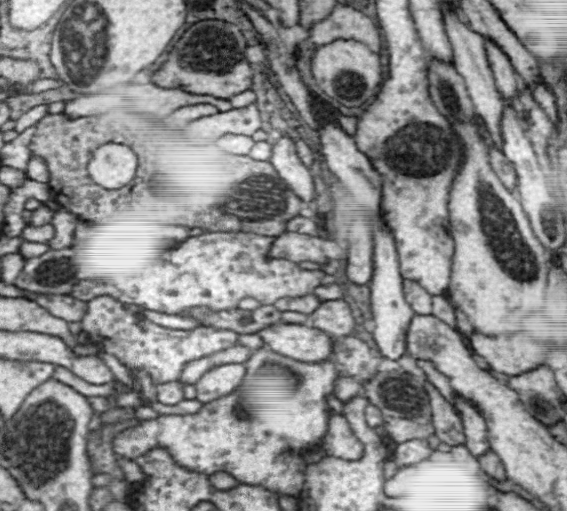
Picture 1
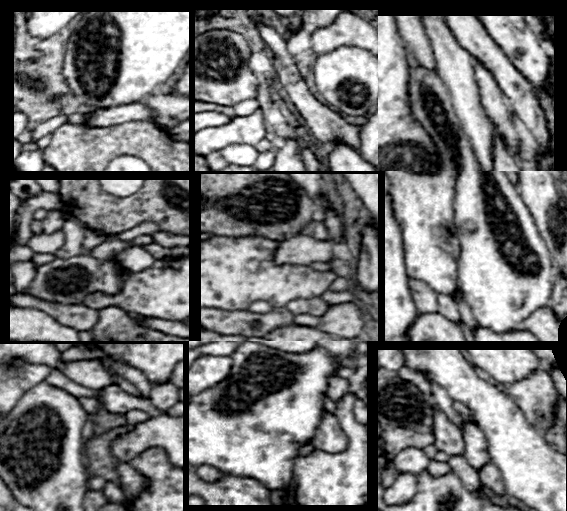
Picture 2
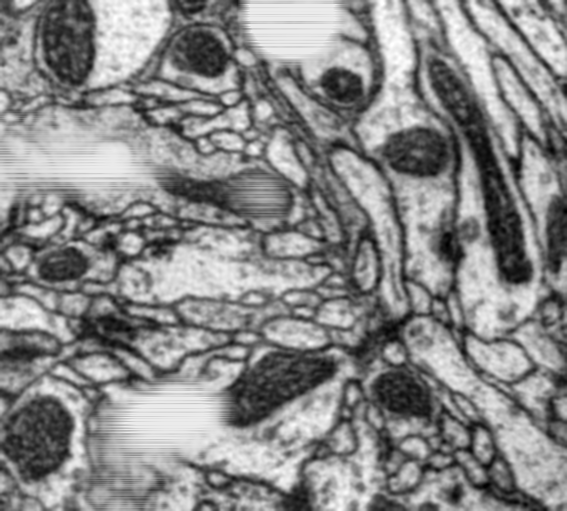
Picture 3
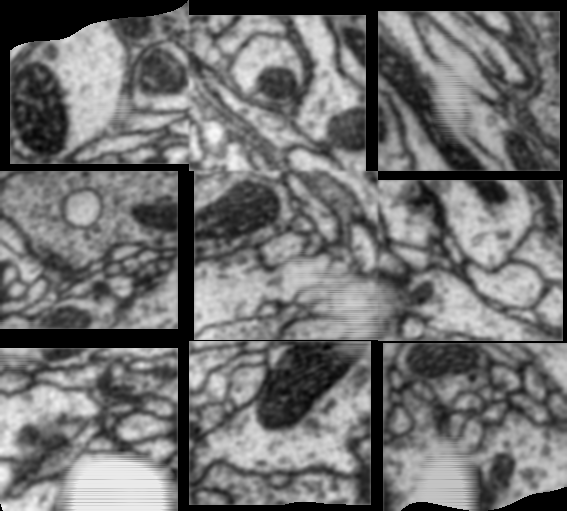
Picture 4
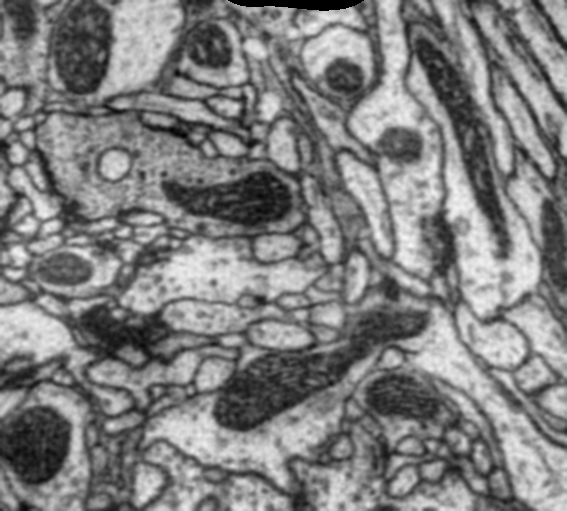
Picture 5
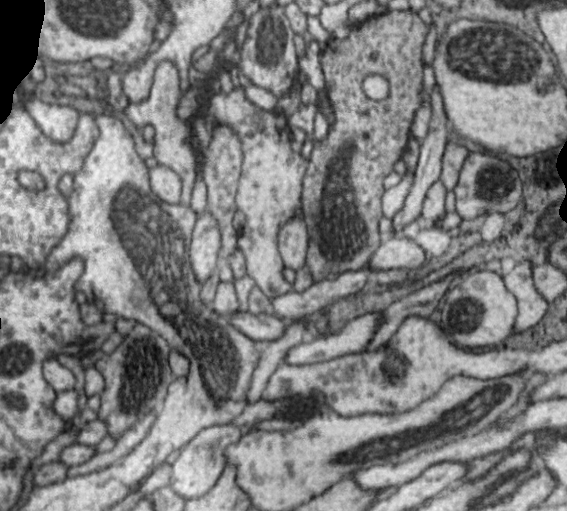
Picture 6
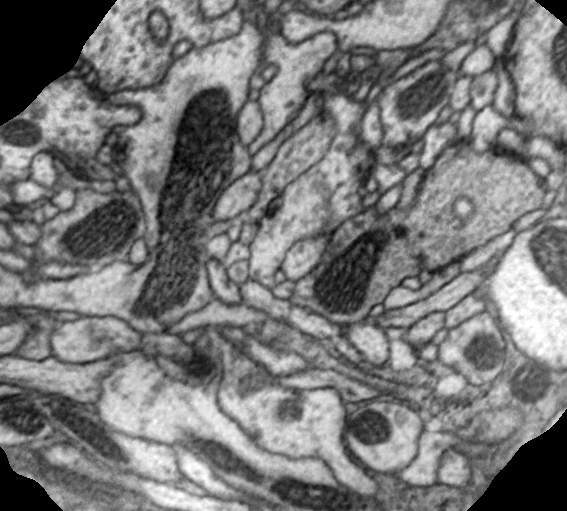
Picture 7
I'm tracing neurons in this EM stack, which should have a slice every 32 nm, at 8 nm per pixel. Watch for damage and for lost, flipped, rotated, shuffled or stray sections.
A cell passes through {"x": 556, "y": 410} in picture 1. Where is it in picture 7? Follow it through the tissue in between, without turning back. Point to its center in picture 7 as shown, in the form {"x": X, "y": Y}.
{"x": 35, "y": 346}

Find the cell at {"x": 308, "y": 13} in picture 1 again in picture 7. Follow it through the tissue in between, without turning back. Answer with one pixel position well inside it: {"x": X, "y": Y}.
{"x": 454, "y": 469}

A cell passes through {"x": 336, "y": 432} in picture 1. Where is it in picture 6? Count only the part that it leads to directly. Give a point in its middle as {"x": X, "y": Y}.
{"x": 89, "y": 315}

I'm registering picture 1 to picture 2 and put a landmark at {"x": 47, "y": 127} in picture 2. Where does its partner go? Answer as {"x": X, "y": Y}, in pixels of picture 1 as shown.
{"x": 33, "y": 115}

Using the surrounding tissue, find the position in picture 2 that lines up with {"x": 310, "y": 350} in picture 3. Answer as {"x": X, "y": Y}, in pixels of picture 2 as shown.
{"x": 293, "y": 349}

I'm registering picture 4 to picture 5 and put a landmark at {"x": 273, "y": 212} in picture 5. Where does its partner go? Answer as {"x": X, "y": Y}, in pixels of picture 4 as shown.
{"x": 265, "y": 216}

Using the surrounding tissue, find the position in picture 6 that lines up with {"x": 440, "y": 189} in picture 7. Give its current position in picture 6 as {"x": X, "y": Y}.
{"x": 346, "y": 89}

